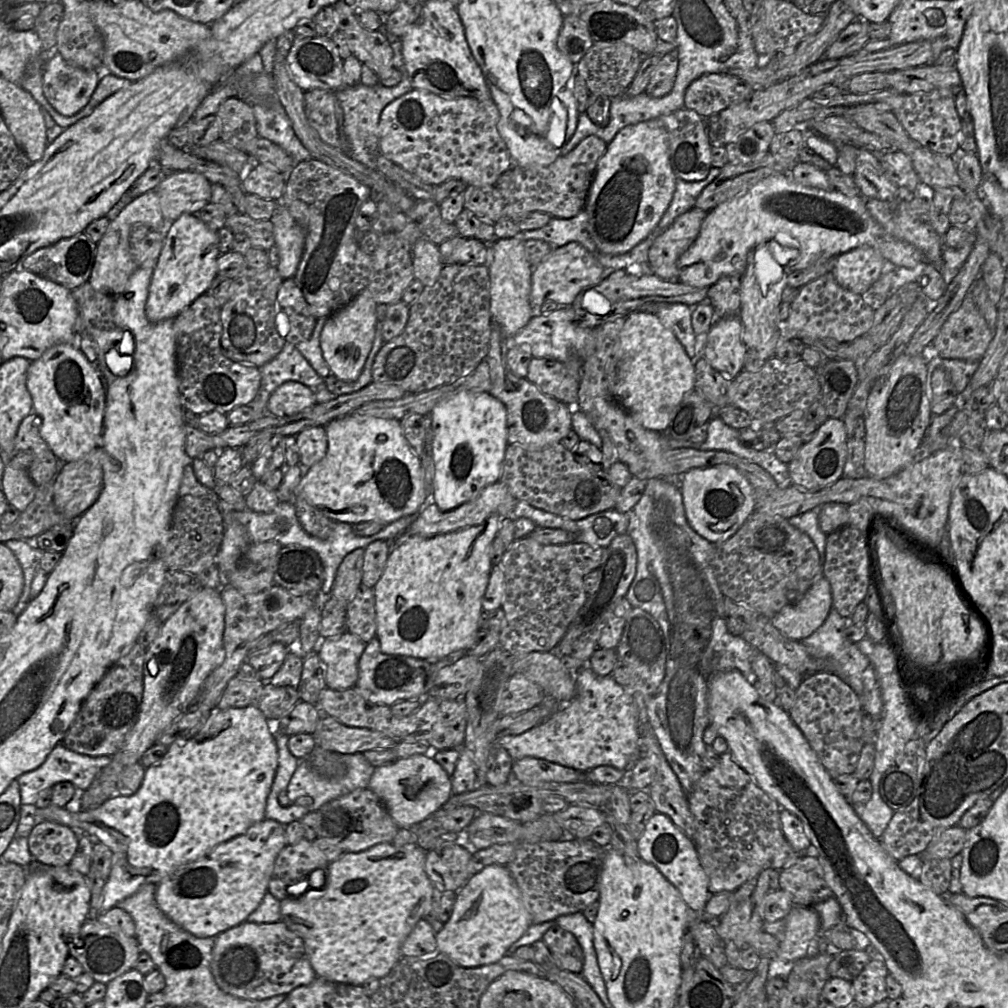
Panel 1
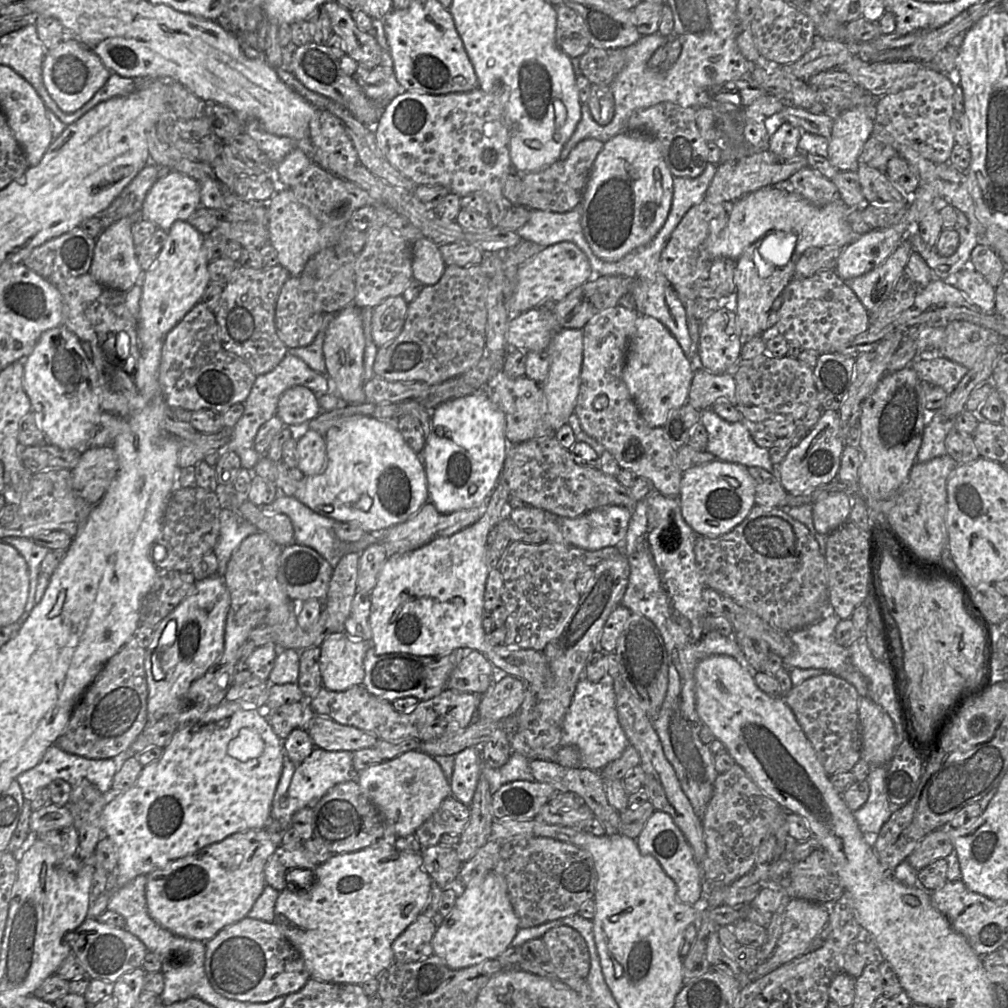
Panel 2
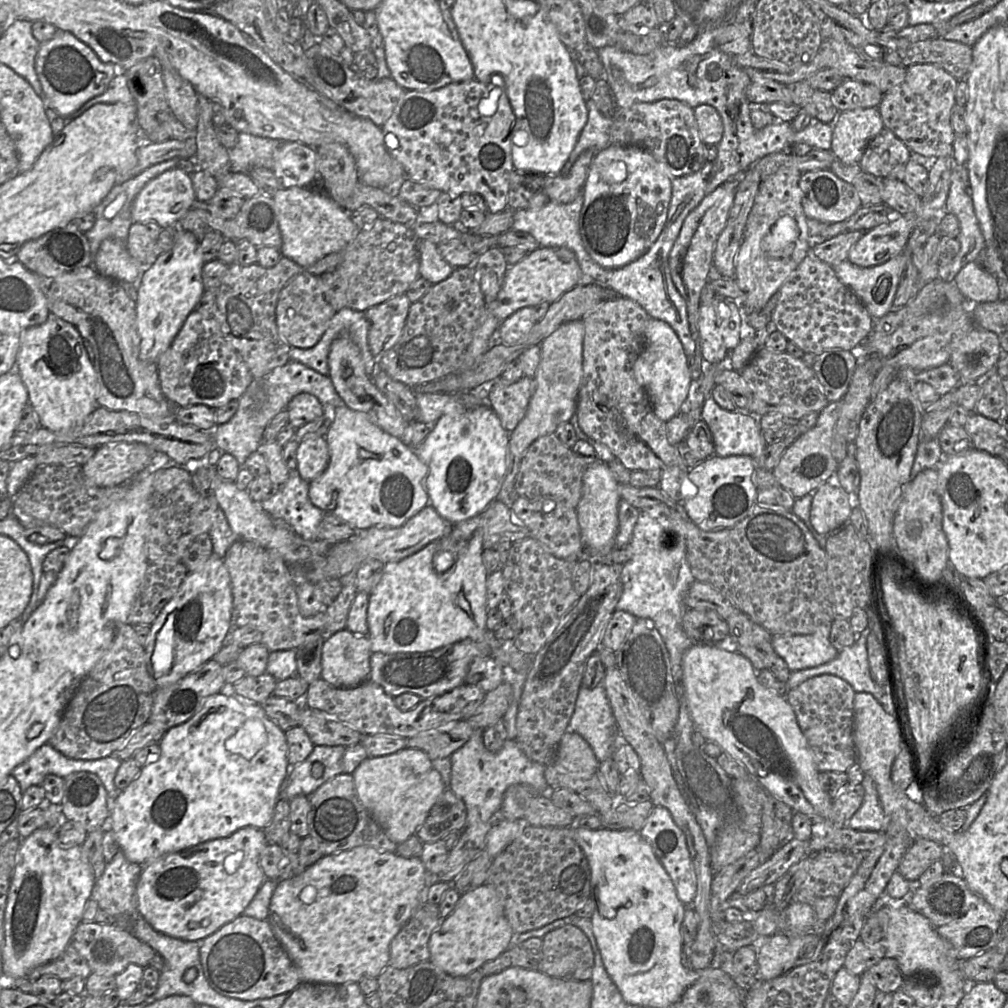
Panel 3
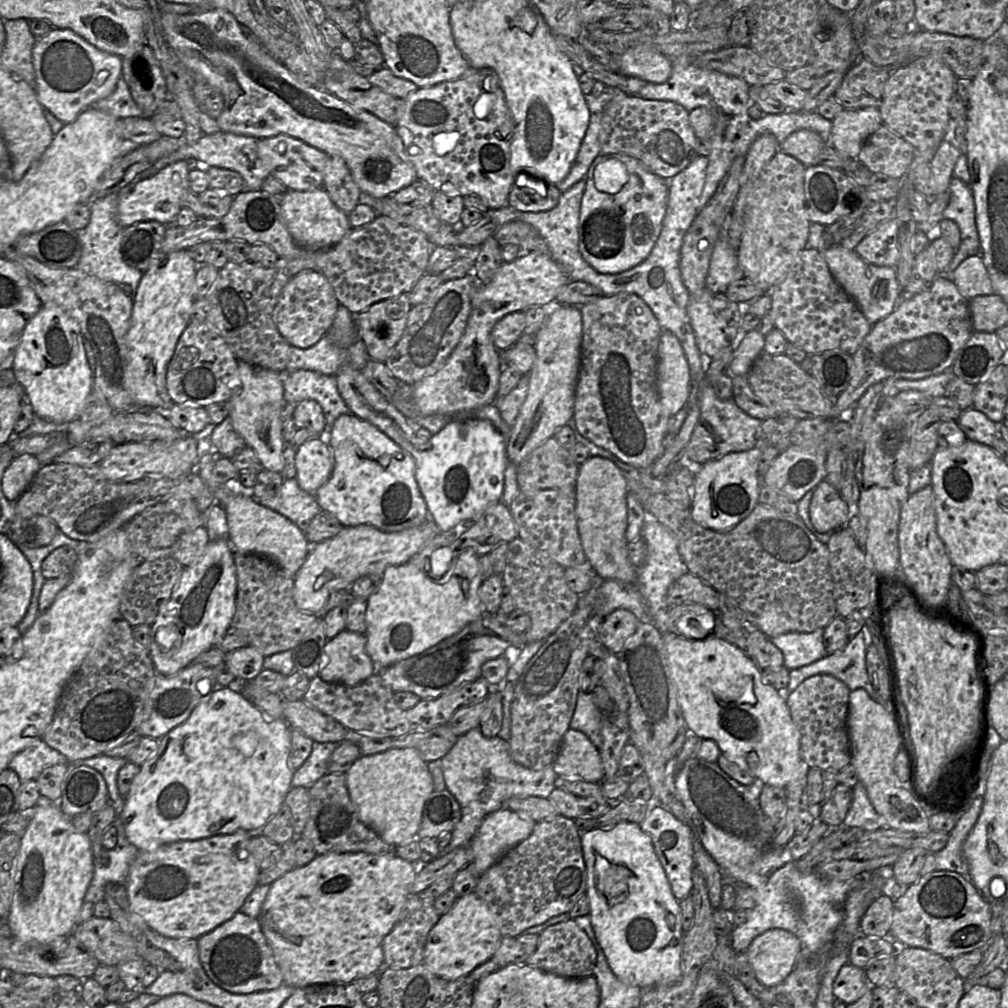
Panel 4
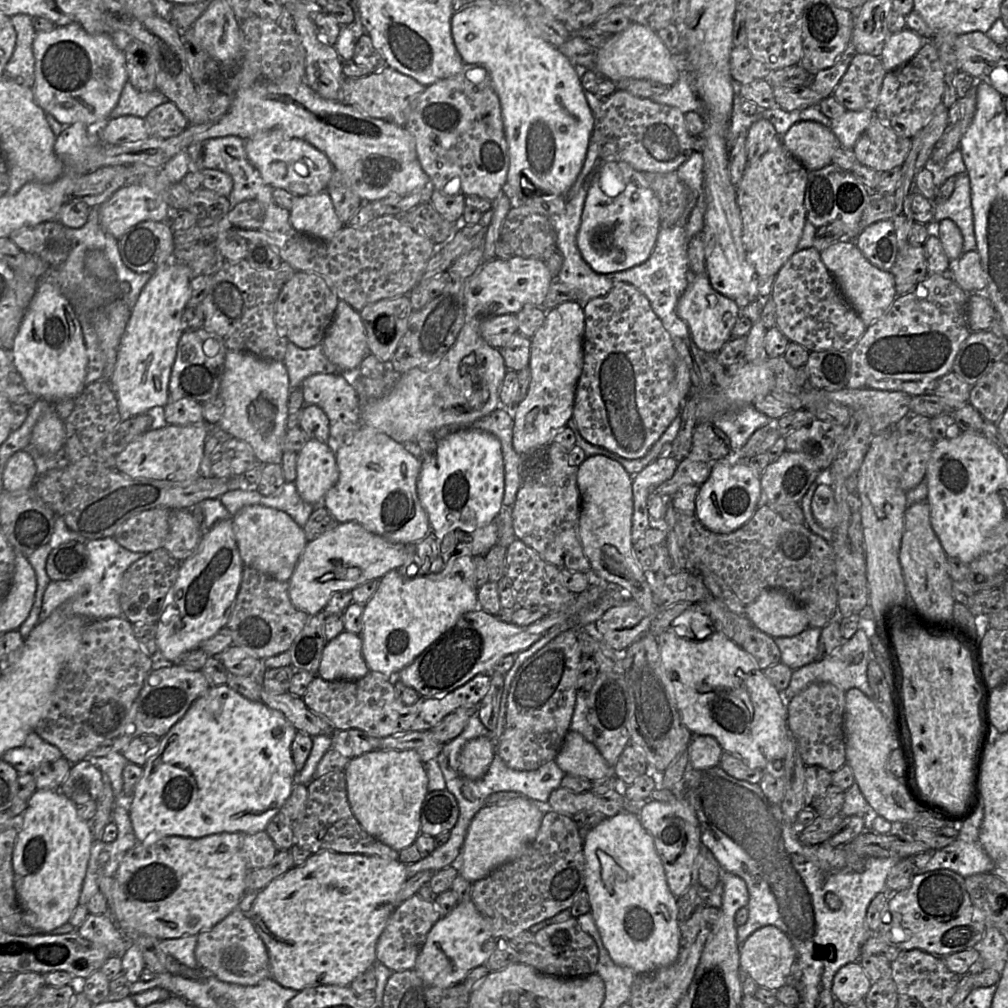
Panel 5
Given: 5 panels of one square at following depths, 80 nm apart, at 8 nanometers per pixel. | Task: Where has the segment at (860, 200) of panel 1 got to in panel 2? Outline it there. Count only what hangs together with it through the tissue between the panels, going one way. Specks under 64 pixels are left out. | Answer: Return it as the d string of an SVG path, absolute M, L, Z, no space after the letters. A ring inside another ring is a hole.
M765 186L750 192L728 205L728 220L717 237L707 241L710 261L726 257L737 260L744 250L772 230L793 232L797 236L796 255L810 247L836 246L844 248L861 235L857 235L848 222L851 211L839 198L825 205L816 205L799 194L780 186Z

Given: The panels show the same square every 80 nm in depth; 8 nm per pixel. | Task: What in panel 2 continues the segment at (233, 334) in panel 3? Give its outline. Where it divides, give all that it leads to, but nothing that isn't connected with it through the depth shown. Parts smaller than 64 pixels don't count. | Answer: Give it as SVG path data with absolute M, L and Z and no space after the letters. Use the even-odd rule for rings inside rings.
M280 264L259 269L238 265L214 310L222 347L246 362L256 376L272 371L289 352L277 333L275 311L280 290L290 277Z

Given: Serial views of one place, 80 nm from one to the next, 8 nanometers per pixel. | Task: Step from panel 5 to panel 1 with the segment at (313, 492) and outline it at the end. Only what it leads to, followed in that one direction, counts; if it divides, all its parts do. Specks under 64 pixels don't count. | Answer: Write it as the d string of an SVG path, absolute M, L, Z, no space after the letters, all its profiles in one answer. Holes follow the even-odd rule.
M312 426L303 429L296 435L300 462L298 465L310 468L326 454L328 440L323 426Z

